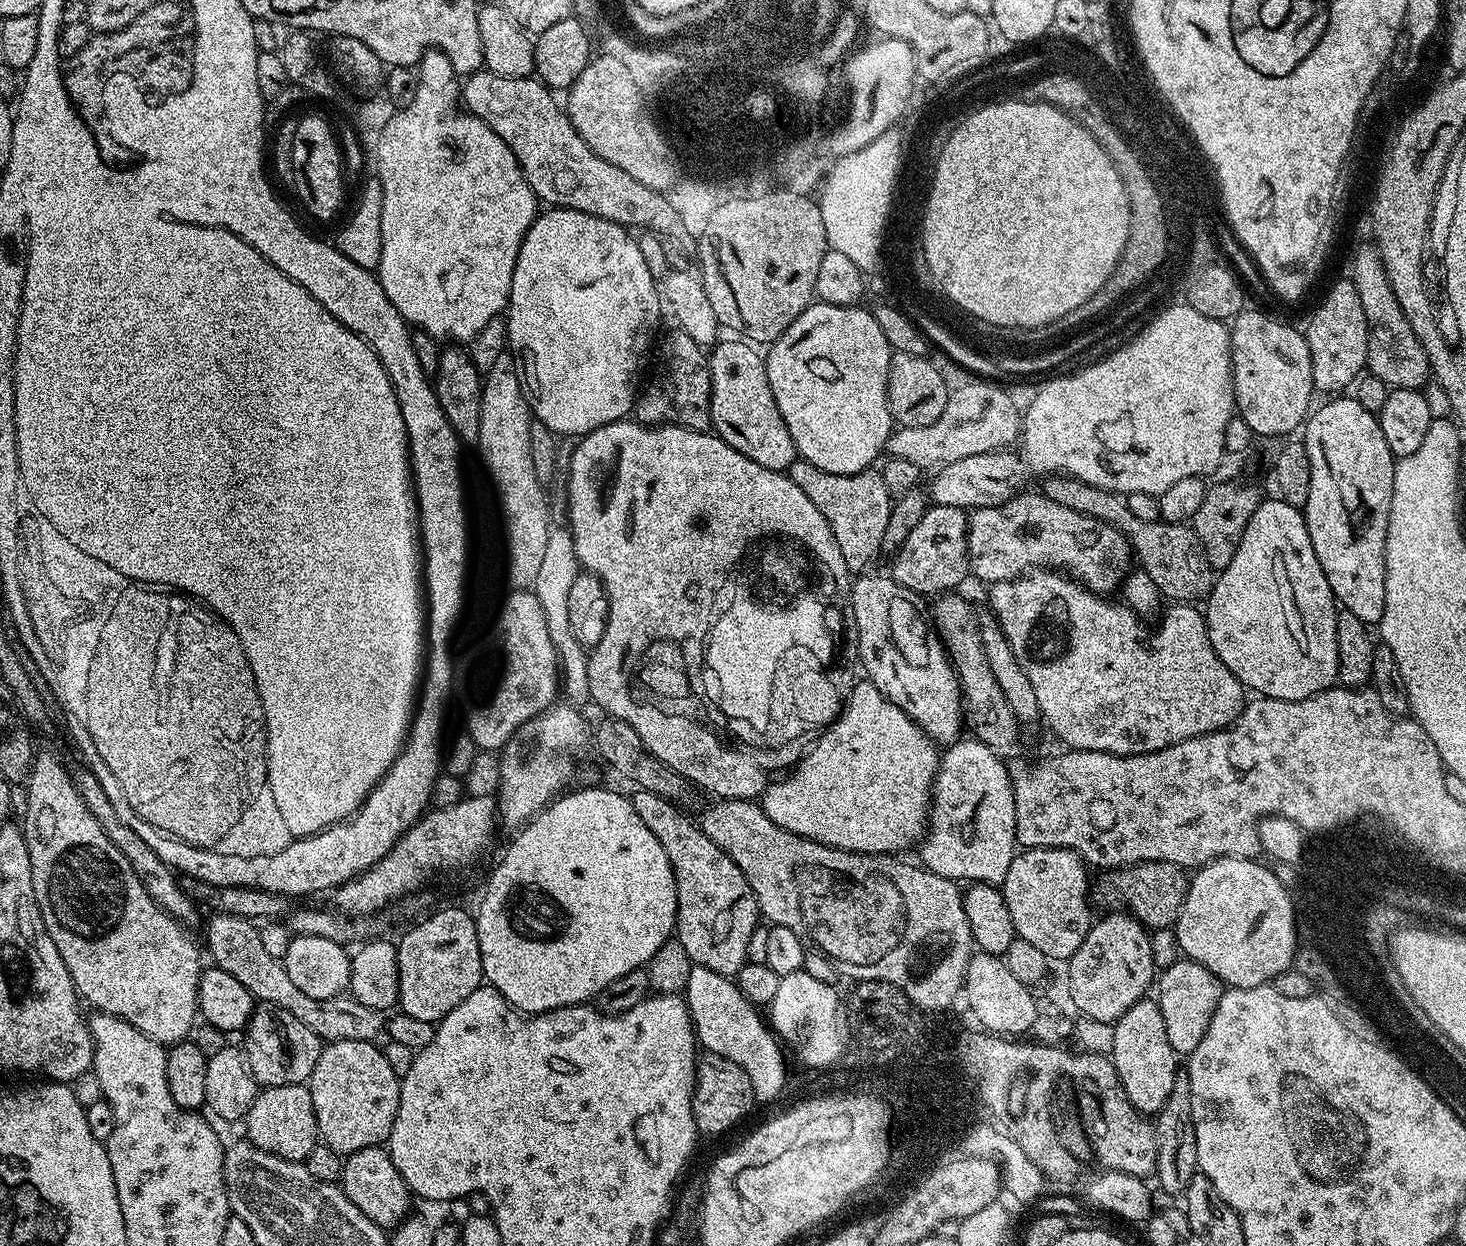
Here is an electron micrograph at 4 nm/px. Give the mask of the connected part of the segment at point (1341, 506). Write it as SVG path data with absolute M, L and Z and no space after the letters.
M1348 394L1325 400L1328 401L1309 415L1302 428L1302 443L1306 446L1306 454L1310 454L1310 498L1306 498L1302 509L1306 530L1337 605L1362 618L1364 624L1376 626L1386 610L1384 555L1397 457L1393 456L1390 446L1386 446L1377 413L1366 410L1362 402Z

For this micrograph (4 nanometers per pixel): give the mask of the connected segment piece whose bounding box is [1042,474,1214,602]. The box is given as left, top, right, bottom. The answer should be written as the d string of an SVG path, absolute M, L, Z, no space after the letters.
M1053 474L1043 484L1045 497L1058 502L1058 506L1070 506L1070 510L1078 510L1080 514L1113 524L1127 538L1139 567L1150 574L1150 579L1154 586L1158 586L1165 601L1200 602L1212 591L1214 569L1206 558L1198 534L1188 524L1168 524L1161 519L1138 522L1134 514L1130 514L1127 499L1121 493L1090 486L1090 482L1082 482L1073 476Z

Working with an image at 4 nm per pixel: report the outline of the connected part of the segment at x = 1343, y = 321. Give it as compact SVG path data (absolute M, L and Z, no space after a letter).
M1351 279L1340 280L1324 296L1324 301L1312 312L1306 327L1310 362L1312 363L1312 387L1317 393L1340 394L1351 389L1365 371L1364 363L1368 360L1368 340L1370 341L1370 325L1362 310L1362 298L1358 298L1358 290Z

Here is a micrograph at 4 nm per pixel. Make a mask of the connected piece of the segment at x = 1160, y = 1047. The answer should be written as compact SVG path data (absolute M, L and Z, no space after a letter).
M1145 998L1134 1002L1134 1006L1130 1006L1130 1010L1126 1010L1126 1014L1122 1014L1114 1025L1114 1048L1110 1059L1122 1082L1122 1090L1126 1090L1126 1098L1130 1098L1132 1105L1141 1114L1160 1112L1166 1098L1170 1098L1170 1090L1174 1090L1178 1075L1178 1057L1166 1039L1162 1010L1155 999Z

